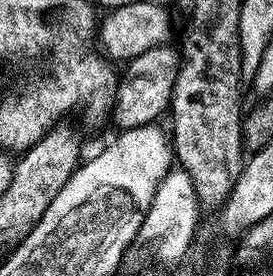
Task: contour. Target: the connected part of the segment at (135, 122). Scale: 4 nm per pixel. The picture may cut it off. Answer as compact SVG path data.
M172 45L156 46L139 56L128 59L129 66L120 75L117 83L117 97L113 104L112 121L117 121L118 131L148 126L158 121L161 113L170 109L173 89L177 79L179 54Z

